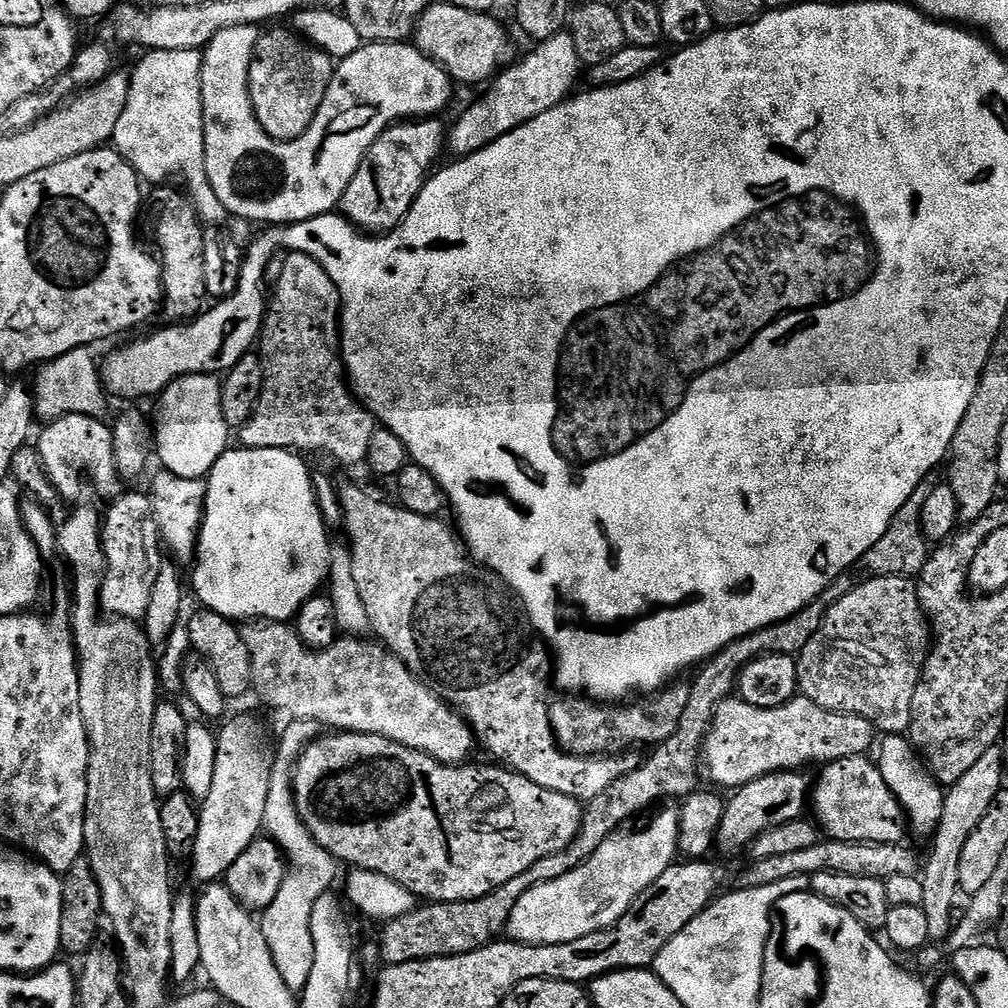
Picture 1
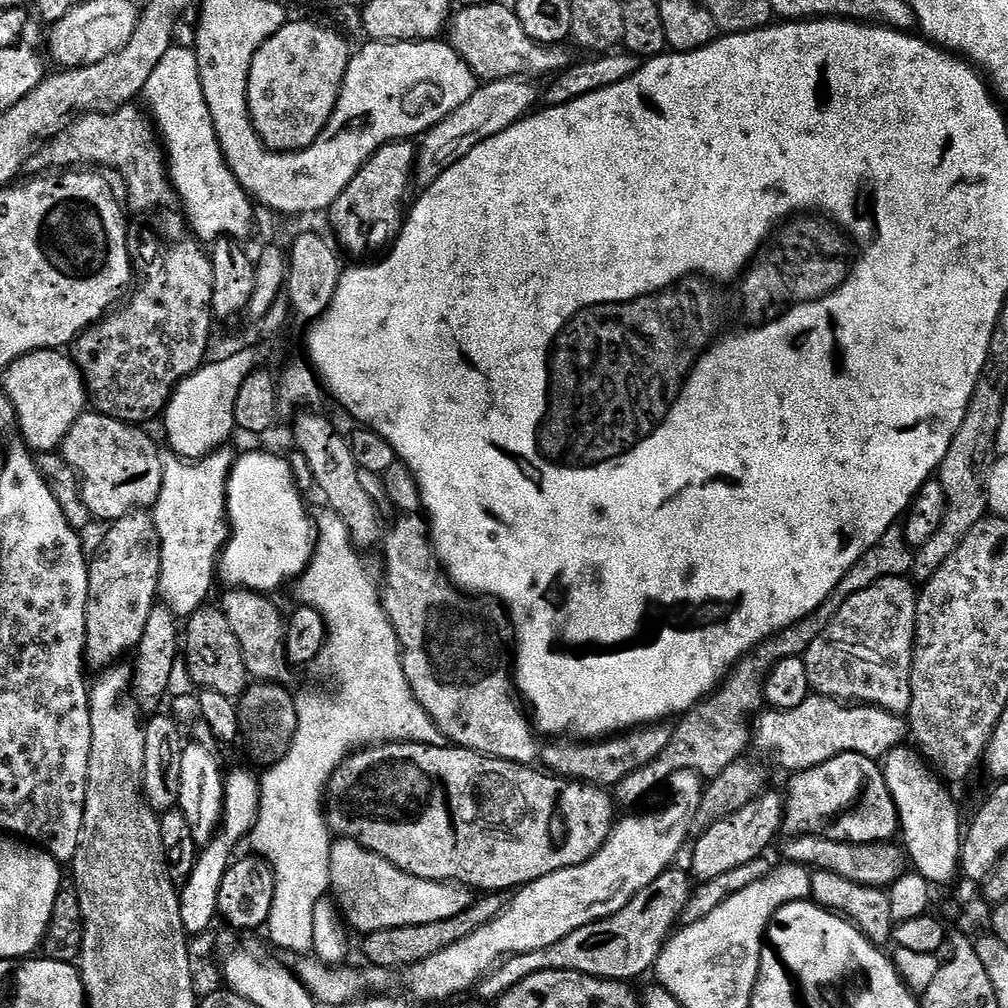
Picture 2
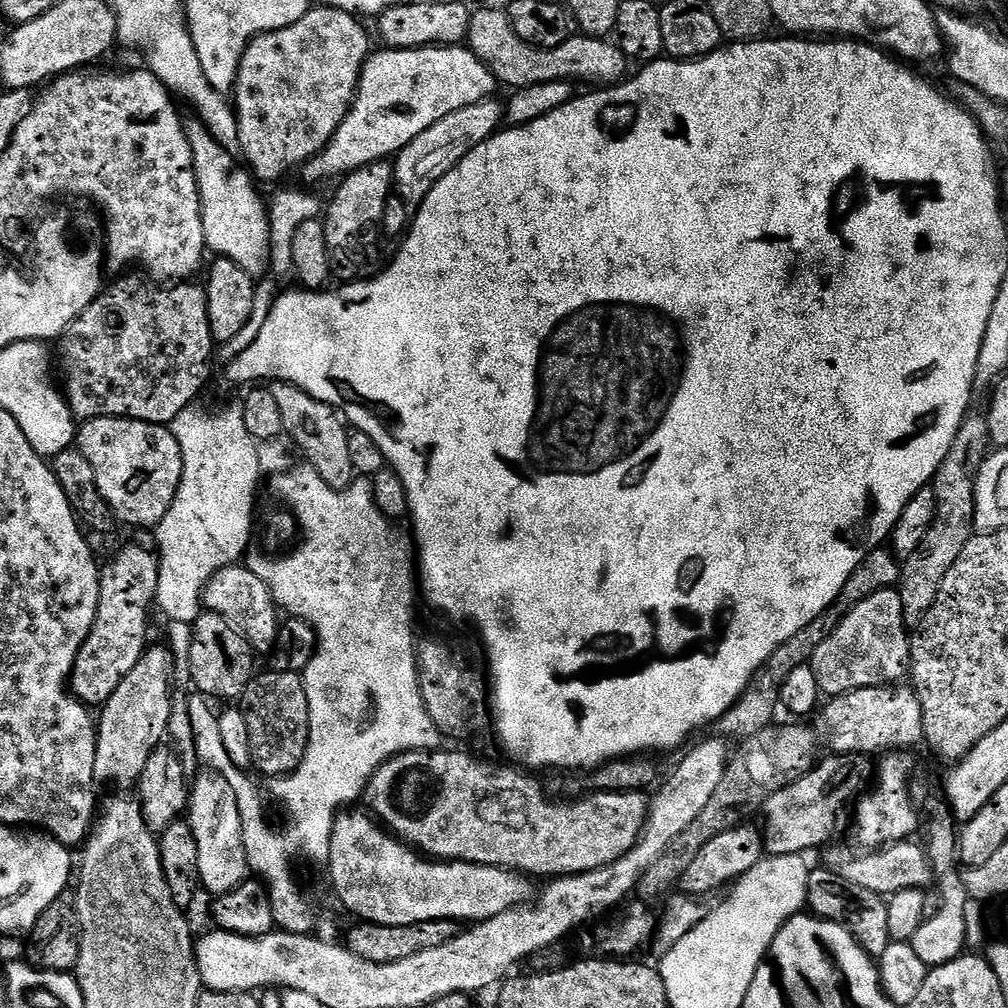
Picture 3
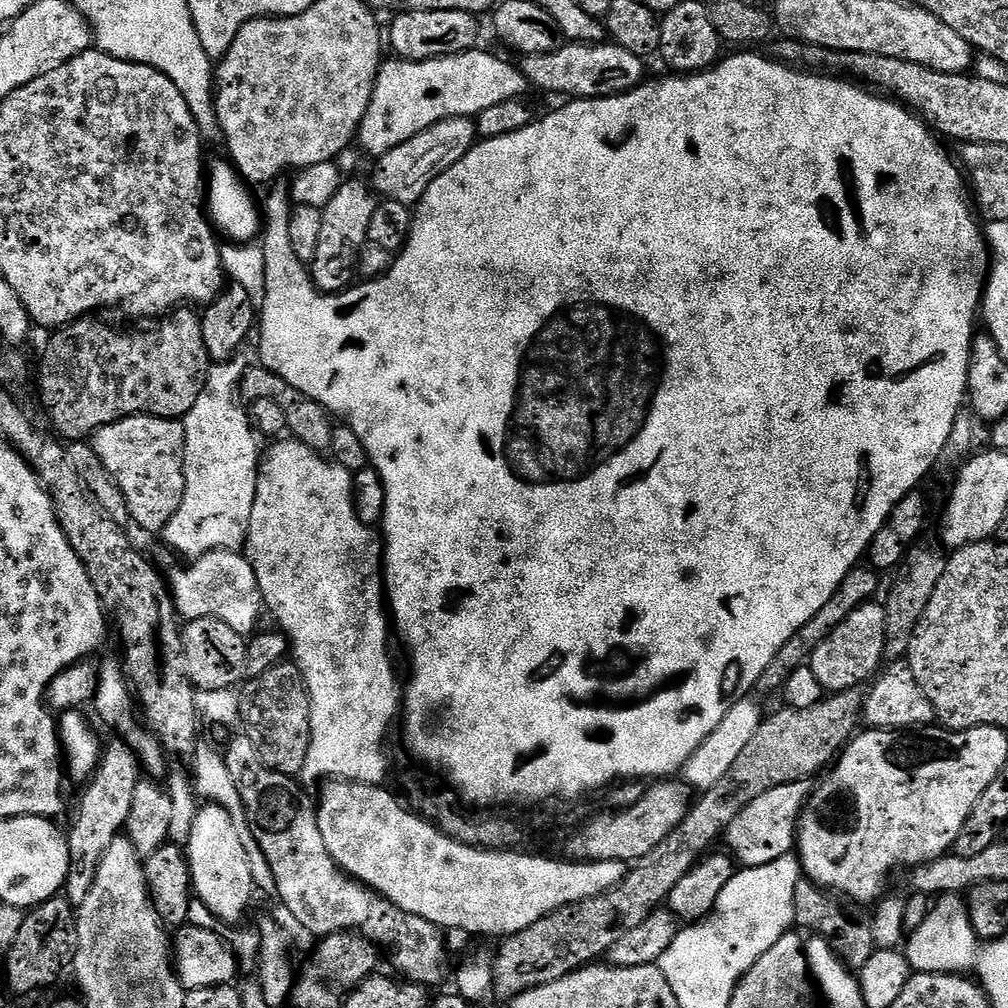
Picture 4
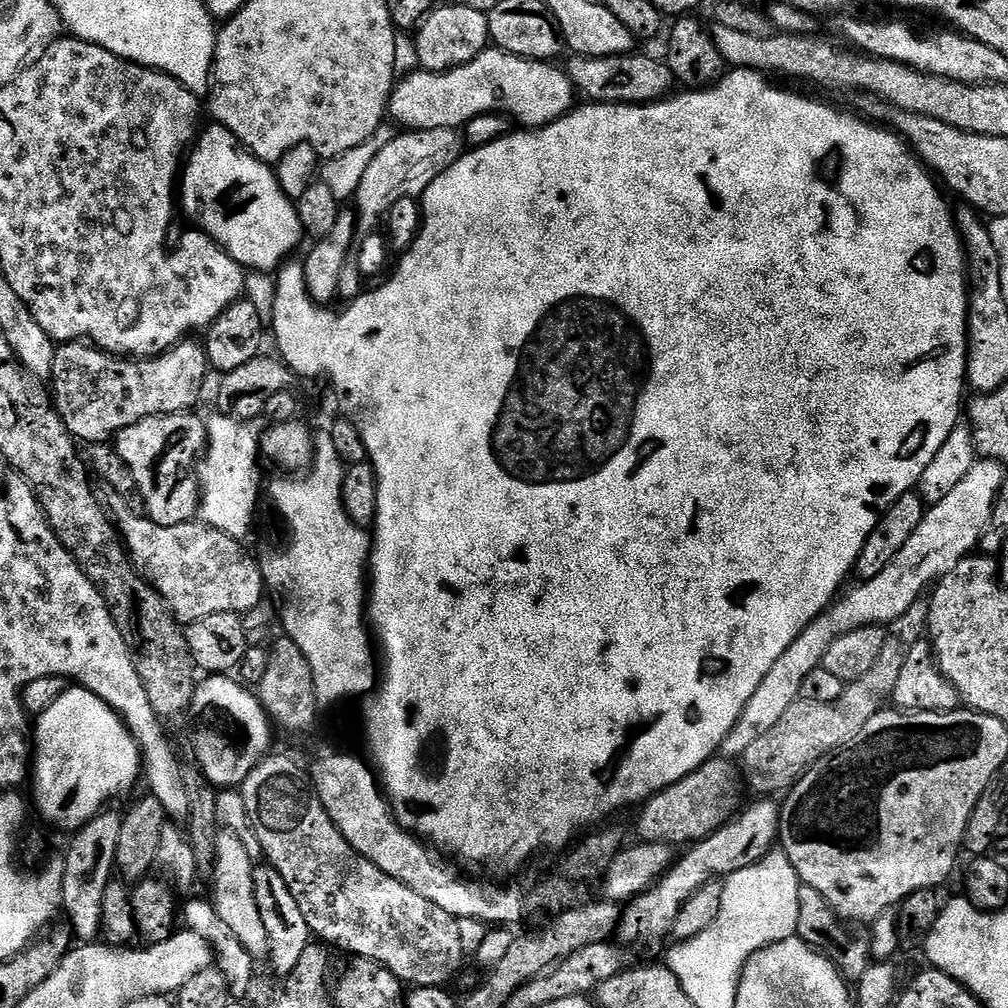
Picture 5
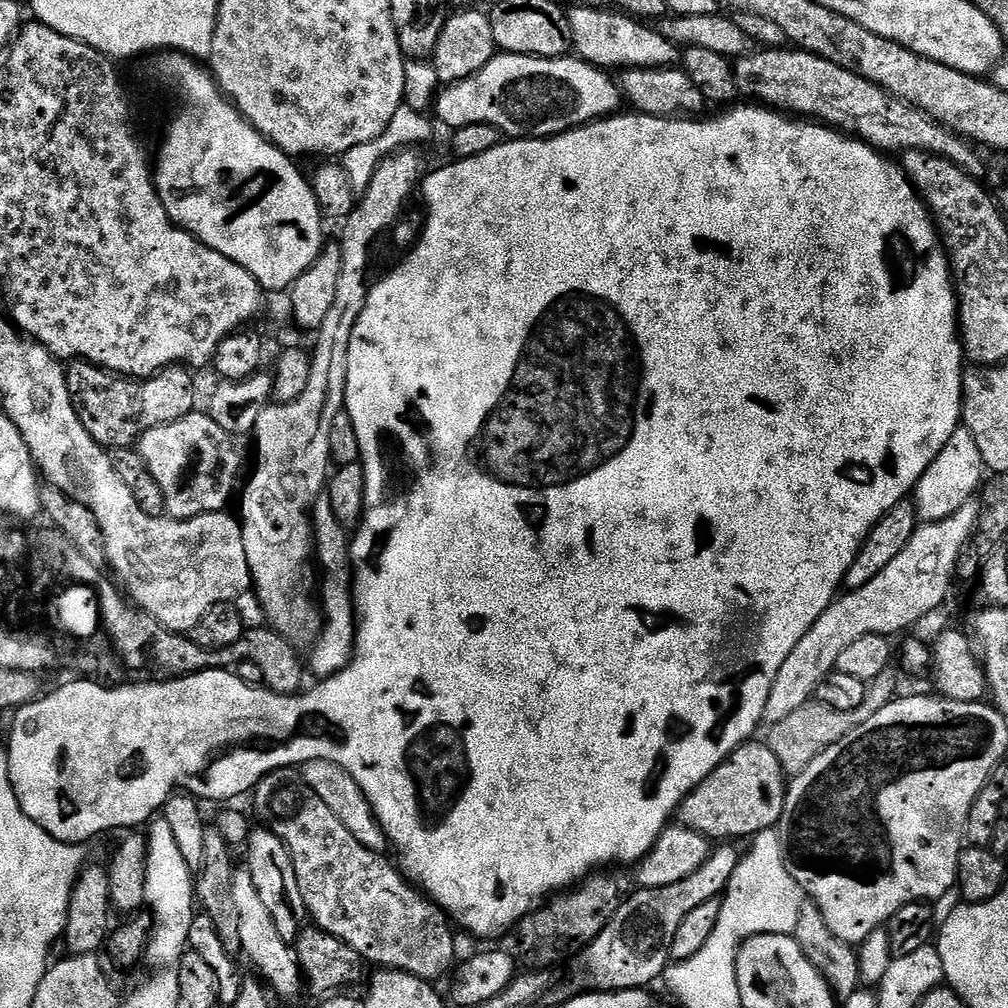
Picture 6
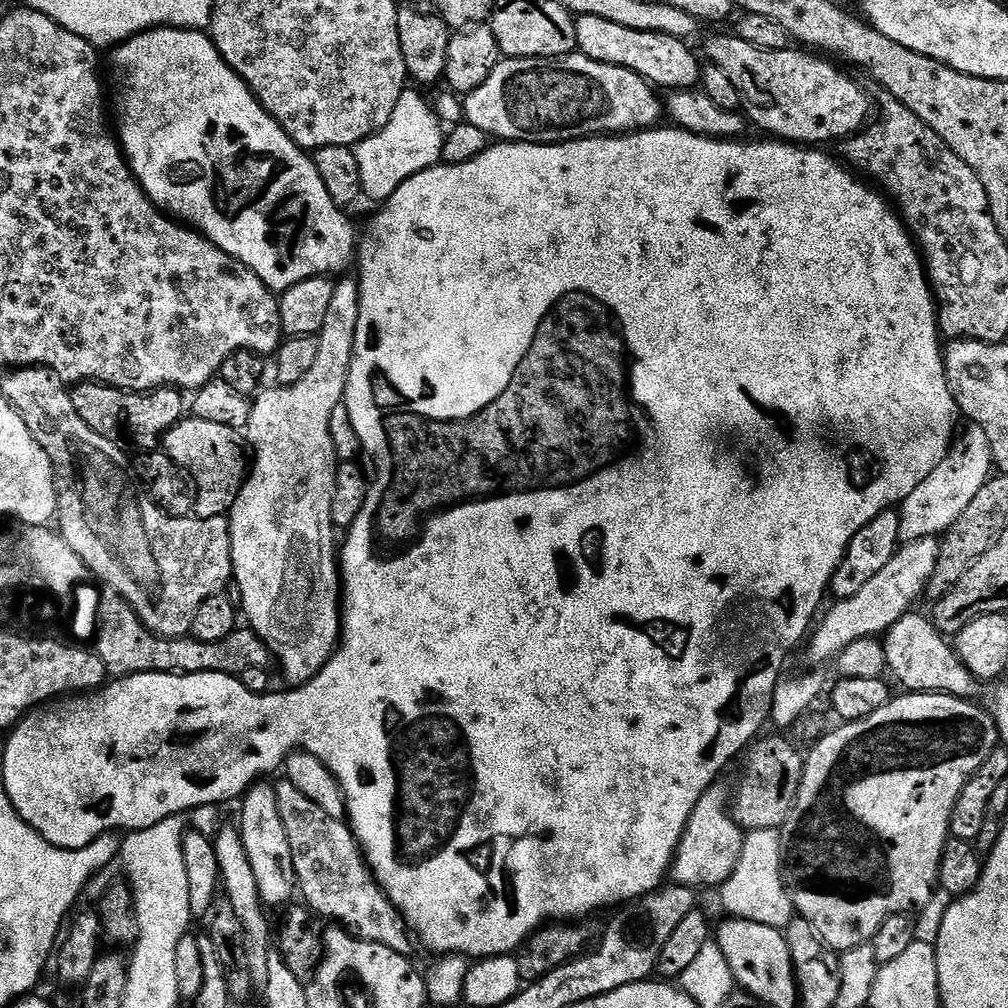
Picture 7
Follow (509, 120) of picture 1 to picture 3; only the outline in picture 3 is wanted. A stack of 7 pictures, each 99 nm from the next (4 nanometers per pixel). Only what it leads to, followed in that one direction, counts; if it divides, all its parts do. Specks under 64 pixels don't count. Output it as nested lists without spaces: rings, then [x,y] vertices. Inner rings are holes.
[[[489,98],[474,106],[462,106],[462,110],[454,110],[454,114],[446,114],[446,118],[434,122],[430,130],[422,130],[422,134],[418,134],[414,142],[410,142],[394,157],[394,188],[398,196],[400,192],[406,203],[419,206],[426,194],[430,194],[432,187],[446,173],[454,170],[454,166],[458,166],[458,162],[462,162],[462,158],[466,158],[466,154],[474,150],[474,146],[486,142],[501,131],[505,120],[505,105],[501,101],[499,104],[496,98]]]

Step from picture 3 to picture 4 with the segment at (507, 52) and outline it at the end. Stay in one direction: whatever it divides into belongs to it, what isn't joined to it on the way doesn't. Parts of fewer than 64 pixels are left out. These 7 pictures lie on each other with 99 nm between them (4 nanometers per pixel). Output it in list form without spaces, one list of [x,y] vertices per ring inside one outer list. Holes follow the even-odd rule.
[[[564,42],[550,54],[524,56],[522,62],[522,71],[531,85],[536,87],[537,84],[548,92],[565,92],[568,98],[597,100],[600,96],[617,96],[646,80],[645,57],[615,42]]]

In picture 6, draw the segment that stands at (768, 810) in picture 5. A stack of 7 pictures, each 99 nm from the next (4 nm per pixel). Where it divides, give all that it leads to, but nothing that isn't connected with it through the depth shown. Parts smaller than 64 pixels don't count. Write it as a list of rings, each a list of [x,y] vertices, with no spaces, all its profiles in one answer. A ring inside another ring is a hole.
[[[728,842],[713,847],[706,862],[702,862],[694,874],[682,878],[682,882],[674,882],[674,886],[640,888],[629,900],[628,897],[621,899],[614,918],[608,920],[602,934],[598,934],[598,938],[594,938],[594,942],[571,961],[569,985],[557,983],[549,988],[542,997],[543,1003],[560,1006],[565,1000],[572,999],[574,993],[647,989],[652,986],[648,984],[655,980],[657,983],[669,966],[670,942],[674,942],[674,934],[682,918],[686,918],[690,910],[702,906],[702,902],[710,902],[727,893],[728,883],[741,857],[741,853],[732,848],[735,847]]]

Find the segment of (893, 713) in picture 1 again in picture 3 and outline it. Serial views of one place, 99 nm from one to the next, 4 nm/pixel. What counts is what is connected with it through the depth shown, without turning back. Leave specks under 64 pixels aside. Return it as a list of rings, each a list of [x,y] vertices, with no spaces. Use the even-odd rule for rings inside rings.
[[[878,590],[878,594],[858,602],[854,610],[845,614],[834,634],[814,650],[811,666],[821,693],[828,698],[863,688],[899,685],[910,672],[910,629],[904,624],[899,591]]]

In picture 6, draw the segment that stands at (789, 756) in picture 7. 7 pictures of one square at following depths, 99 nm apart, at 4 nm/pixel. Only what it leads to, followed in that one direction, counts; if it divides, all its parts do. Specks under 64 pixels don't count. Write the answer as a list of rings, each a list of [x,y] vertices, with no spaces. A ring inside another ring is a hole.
[[[749,742],[734,749],[680,803],[678,820],[683,827],[702,834],[712,842],[737,842],[743,836],[751,838],[779,825],[788,793],[786,774],[767,743],[756,743]]]

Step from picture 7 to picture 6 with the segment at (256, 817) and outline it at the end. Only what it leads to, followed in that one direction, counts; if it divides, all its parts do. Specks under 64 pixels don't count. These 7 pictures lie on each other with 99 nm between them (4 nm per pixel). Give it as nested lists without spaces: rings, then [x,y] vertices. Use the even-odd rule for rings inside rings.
[[[256,826],[251,829],[248,835],[246,850],[248,850],[246,869],[253,876],[255,889],[258,890],[258,895],[262,898],[263,905],[266,906],[267,913],[270,914],[275,929],[287,942],[295,941],[296,935],[300,933],[301,928],[305,927],[306,913],[302,902],[302,890],[298,890],[298,874],[294,874],[294,862],[290,862],[290,854],[286,850],[286,846],[280,838],[268,831],[267,828]]]

